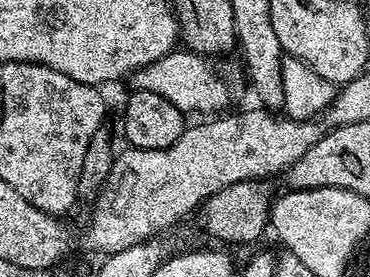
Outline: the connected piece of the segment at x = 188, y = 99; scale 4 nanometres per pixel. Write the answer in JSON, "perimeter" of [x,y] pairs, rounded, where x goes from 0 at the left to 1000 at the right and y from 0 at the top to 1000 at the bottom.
{"perimeter":[[[476,173],[443,209],[424,213],[389,245],[373,245],[346,282],[349,314],[359,329],[389,329],[432,339],[451,354],[470,383],[497,412],[514,404],[557,404],[546,412],[584,412],[627,354],[627,310],[616,285],[605,282],[559,206],[543,191],[516,188],[505,173]]]}

